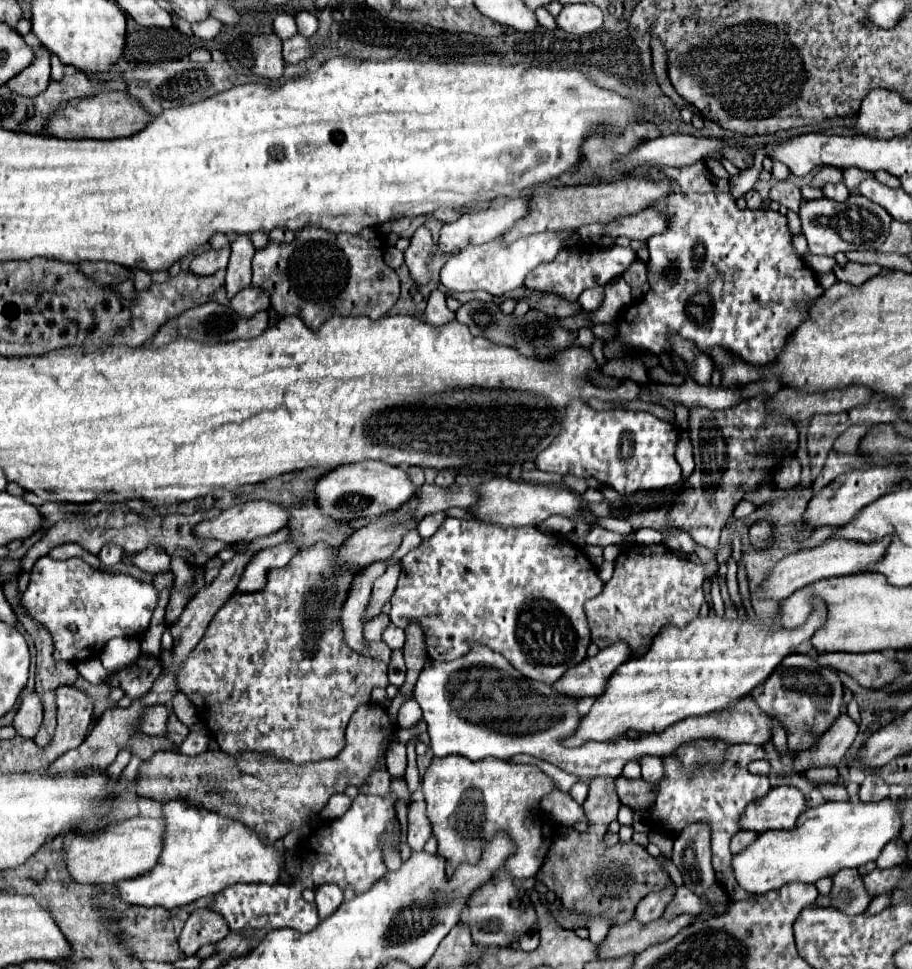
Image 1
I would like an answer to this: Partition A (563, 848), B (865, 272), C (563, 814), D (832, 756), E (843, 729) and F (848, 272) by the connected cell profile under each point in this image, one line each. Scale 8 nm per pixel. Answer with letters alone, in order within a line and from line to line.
A
B F
C
D E

